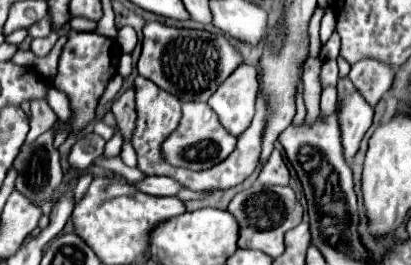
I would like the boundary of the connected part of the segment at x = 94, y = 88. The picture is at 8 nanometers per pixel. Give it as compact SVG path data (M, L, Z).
M76 30L68 32L68 40L62 48L58 74L56 74L56 80L60 80L62 84L54 84L54 88L64 92L70 100L70 110L72 110L70 128L74 134L84 130L94 120L98 100L108 80L116 74L118 60L120 60L120 46L116 44L116 40L100 36L96 32L76 32Z

